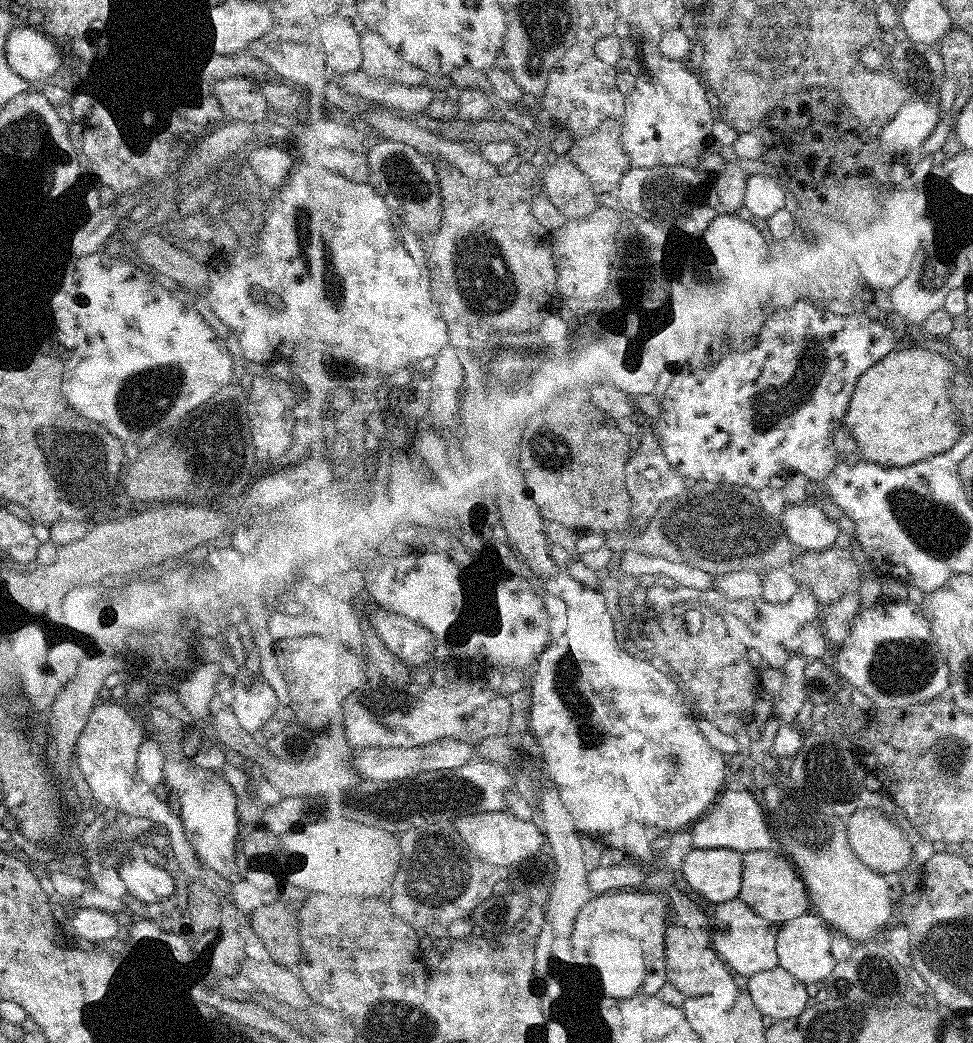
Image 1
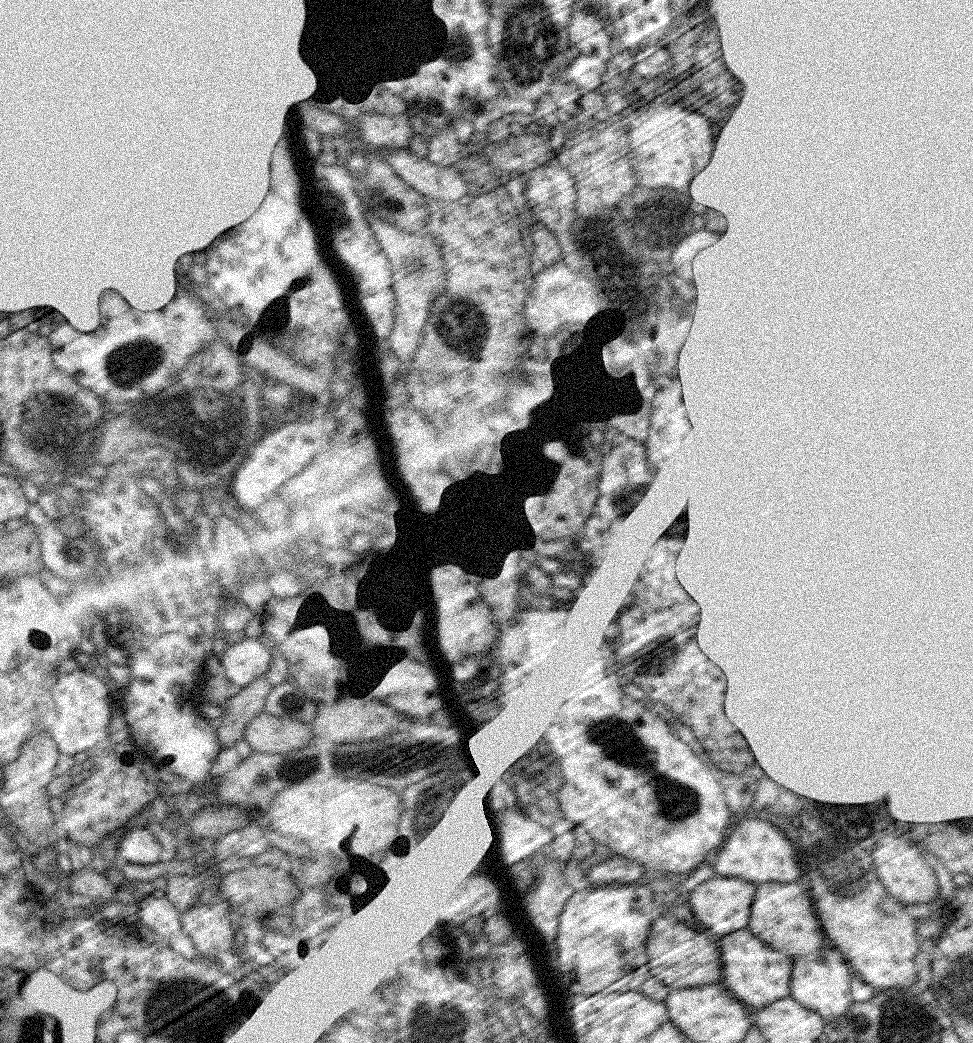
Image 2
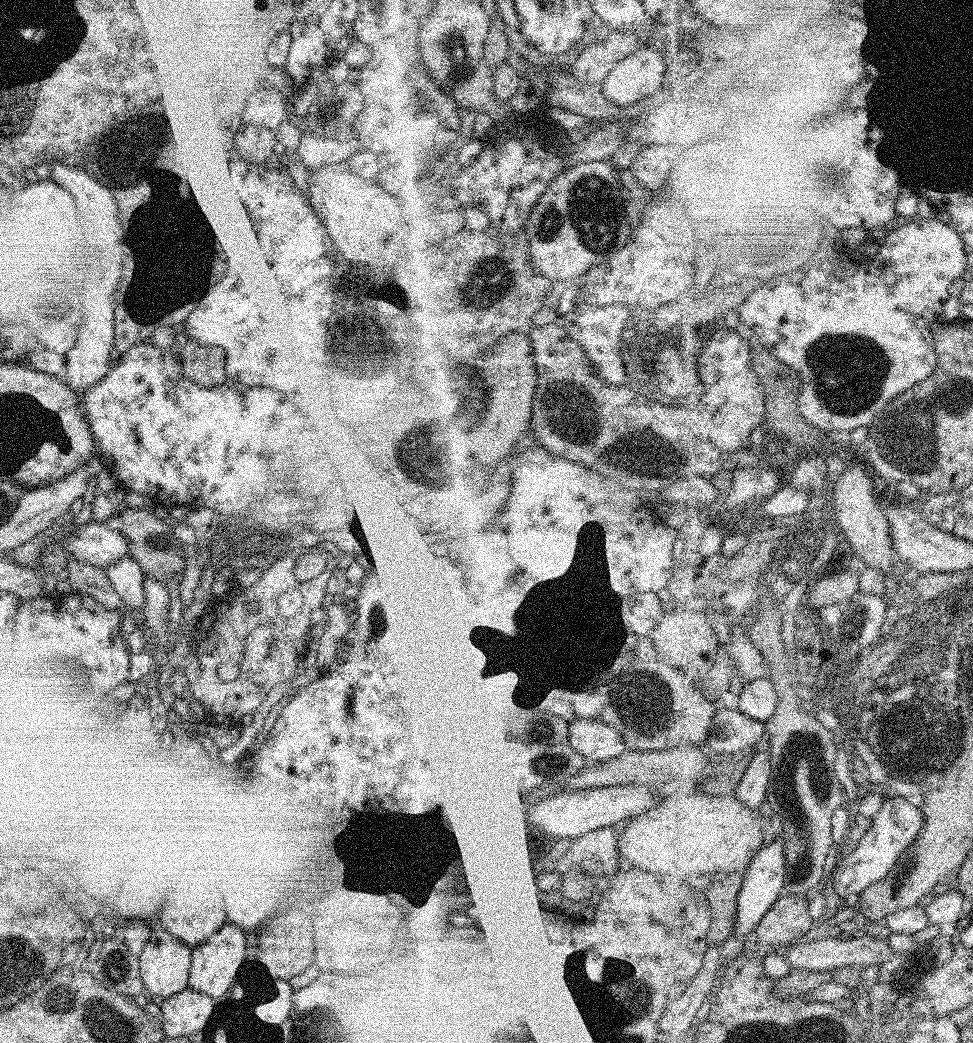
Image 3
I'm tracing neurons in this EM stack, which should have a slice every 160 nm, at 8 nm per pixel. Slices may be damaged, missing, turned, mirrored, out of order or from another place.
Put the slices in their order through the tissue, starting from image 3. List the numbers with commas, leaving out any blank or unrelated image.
3, 1, 2

